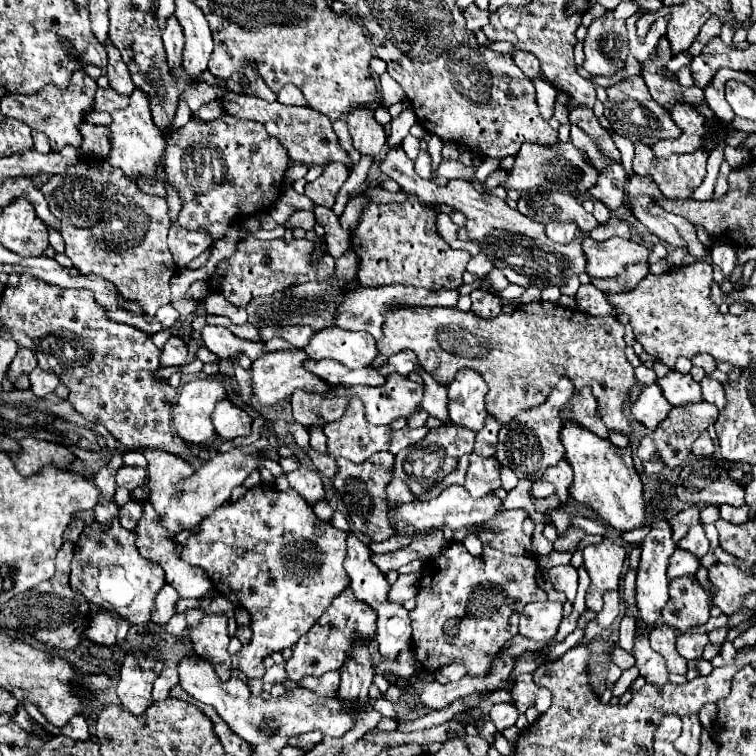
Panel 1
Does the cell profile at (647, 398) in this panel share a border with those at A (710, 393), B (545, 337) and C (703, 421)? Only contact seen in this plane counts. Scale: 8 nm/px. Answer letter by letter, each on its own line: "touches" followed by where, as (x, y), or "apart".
A: apart
B: touches (629, 413)
C: touches (662, 420)

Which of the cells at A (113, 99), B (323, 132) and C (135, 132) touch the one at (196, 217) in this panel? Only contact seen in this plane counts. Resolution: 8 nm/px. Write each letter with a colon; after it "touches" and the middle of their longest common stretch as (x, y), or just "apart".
A: apart
B: touches (265, 128)
C: touches (164, 151)

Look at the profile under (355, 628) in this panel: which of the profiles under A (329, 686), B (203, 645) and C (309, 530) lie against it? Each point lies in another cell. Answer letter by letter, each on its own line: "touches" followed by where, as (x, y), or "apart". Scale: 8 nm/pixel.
A: touches (317, 676)
B: apart
C: touches (319, 617)

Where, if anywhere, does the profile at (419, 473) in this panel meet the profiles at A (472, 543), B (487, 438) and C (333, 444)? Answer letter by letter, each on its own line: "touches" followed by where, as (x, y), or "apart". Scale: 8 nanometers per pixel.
A: apart
B: touches (473, 442)
C: touches (413, 443)

